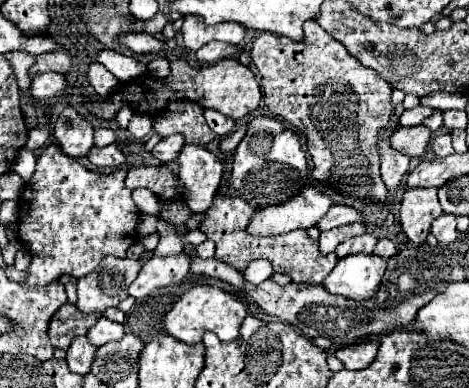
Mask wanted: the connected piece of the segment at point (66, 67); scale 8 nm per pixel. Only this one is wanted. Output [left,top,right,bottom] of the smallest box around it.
[30,48,70,78]

